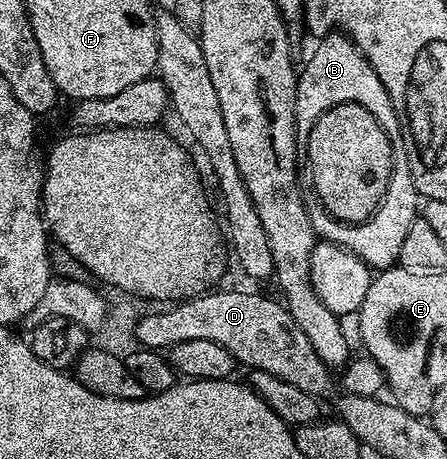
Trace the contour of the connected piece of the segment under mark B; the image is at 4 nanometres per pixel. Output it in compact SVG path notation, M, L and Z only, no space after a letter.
M334 34L323 39L322 44L310 56L306 65L301 65L294 85L294 141L296 142L296 154L300 158L306 158L308 154L309 132L315 126L322 112L328 111L334 104L346 101L357 101L364 107L366 100L382 100L382 120L379 126L388 136L391 143L393 162L391 166L390 181L387 184L386 196L370 219L347 226L344 223L334 222L330 225L322 221L324 209L317 199L306 200L306 214L310 219L310 225L315 237L323 241L336 244L338 247L358 257L367 268L371 270L385 270L398 264L400 246L404 243L404 237L408 234L408 226L419 219L420 197L412 170L408 166L406 147L402 137L402 127L398 121L396 110L392 106L392 98L388 98L388 90L384 90L384 82L376 78L376 70L362 56L362 52L342 34Z

